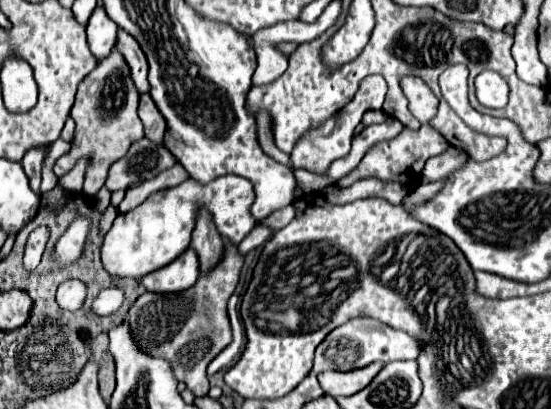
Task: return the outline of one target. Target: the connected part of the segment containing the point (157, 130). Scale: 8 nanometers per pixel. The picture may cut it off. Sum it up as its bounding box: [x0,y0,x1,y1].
[139,94,167,144]

